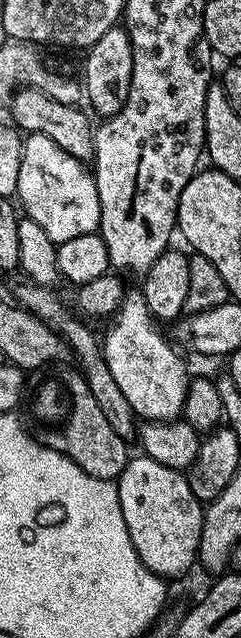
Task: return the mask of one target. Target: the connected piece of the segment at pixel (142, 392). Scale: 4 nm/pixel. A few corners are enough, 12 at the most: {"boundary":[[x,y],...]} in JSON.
{"boundary":[[142,290],[101,346],[140,420],[178,420],[189,374]]}

